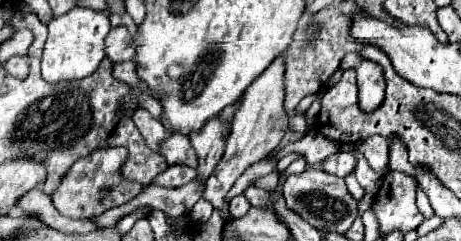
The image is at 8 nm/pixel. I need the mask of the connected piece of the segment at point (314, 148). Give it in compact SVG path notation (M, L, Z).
M314 129L300 140L288 143L273 157L279 160L290 153L298 152L306 157L308 166L316 166L328 155L336 153L338 148L337 143L325 138Z

